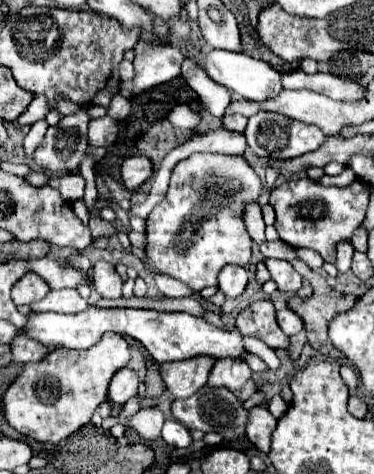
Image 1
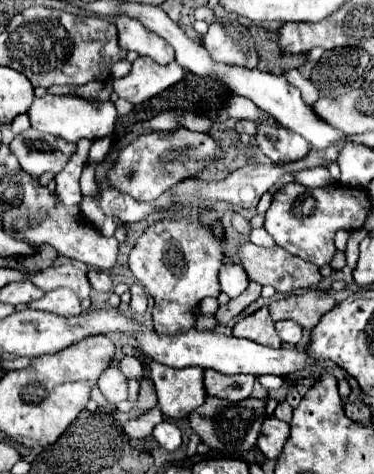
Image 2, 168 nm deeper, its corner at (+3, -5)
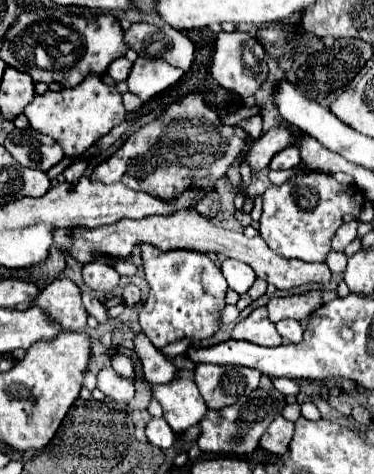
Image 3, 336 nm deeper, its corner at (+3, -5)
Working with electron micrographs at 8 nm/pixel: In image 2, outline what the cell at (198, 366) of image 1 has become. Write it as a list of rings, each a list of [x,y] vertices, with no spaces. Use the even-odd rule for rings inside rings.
[[[151,361],[149,377],[157,391],[159,409],[169,419],[189,417],[207,397],[203,391],[203,371],[199,371],[199,367],[173,369]]]

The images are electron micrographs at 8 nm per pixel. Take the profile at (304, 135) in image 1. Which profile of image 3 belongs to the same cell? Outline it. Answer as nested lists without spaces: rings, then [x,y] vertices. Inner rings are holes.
[[[291,145],[291,147],[285,147],[283,151],[275,153],[273,159],[271,159],[271,163],[269,163],[269,167],[271,167],[271,169],[293,169],[293,167],[297,167],[299,163],[301,163],[299,149],[297,149],[295,145]]]

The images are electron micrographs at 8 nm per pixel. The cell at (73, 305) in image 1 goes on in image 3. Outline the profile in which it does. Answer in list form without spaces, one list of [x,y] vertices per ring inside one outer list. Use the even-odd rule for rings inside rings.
[[[55,279],[49,283],[35,299],[35,305],[45,309],[63,331],[81,331],[87,327],[87,311],[81,303],[81,291],[71,279]]]

